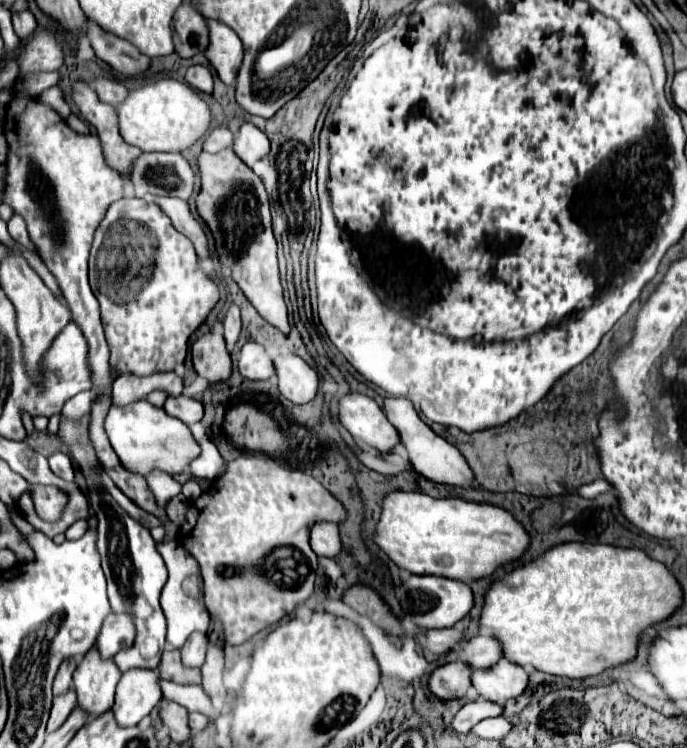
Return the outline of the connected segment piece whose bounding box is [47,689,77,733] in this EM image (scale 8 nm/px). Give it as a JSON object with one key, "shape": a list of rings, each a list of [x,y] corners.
{"shape":[[[69,689],[67,693],[59,695],[53,699],[53,709],[51,709],[51,717],[49,717],[49,725],[47,725],[47,731],[55,731],[59,729],[65,719],[69,717],[69,713],[73,711],[73,707],[77,705],[77,697],[75,697],[75,691]]]}

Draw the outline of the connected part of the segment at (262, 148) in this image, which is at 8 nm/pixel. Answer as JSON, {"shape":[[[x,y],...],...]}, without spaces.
{"shape":[[[243,123],[233,139],[233,151],[243,163],[253,165],[255,161],[269,153],[269,139],[253,123]]]}

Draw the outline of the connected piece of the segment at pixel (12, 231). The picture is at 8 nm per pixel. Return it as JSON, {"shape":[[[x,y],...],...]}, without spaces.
{"shape":[[[13,215],[7,227],[9,227],[9,235],[11,235],[15,241],[19,241],[21,245],[25,245],[25,247],[29,247],[29,249],[33,249],[33,251],[35,251],[35,247],[33,247],[33,243],[31,243],[31,239],[29,239],[29,235],[27,235],[25,221],[23,221],[19,215]]]}

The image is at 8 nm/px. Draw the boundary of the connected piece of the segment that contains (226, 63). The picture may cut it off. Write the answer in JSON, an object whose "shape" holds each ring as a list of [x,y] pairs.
{"shape":[[[207,21],[209,25],[209,47],[205,51],[209,63],[215,67],[219,79],[225,85],[233,85],[237,79],[237,71],[243,61],[243,45],[237,33],[223,25],[221,21]]]}

